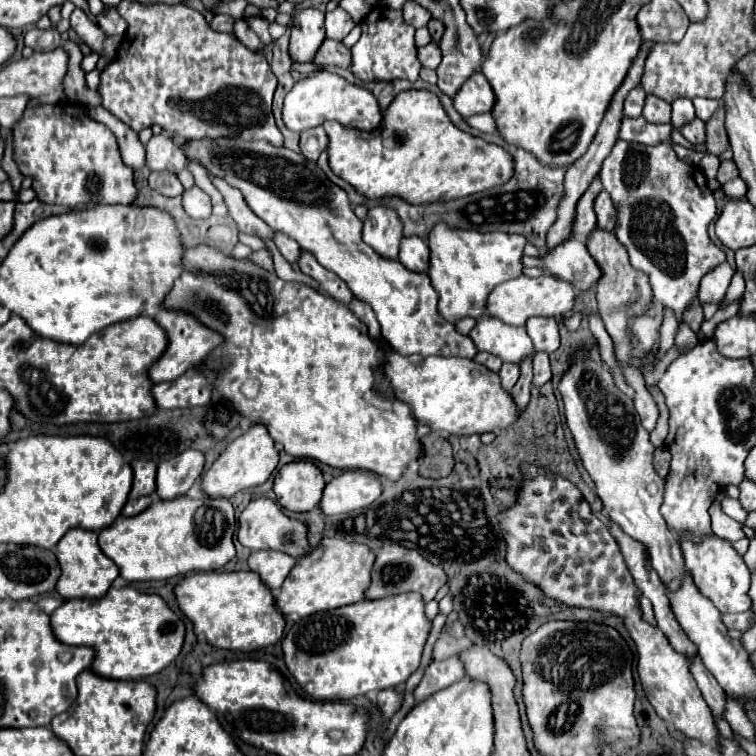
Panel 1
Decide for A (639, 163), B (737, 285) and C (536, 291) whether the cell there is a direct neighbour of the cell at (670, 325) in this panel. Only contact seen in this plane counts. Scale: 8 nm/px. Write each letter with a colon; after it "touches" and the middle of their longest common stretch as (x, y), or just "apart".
A: touches (673, 311)
B: apart
C: apart

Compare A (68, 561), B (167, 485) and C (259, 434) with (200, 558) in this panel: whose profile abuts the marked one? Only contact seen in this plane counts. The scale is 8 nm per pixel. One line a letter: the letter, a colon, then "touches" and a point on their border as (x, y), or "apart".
A: touches (106, 554)
B: touches (172, 498)
C: touches (217, 497)

